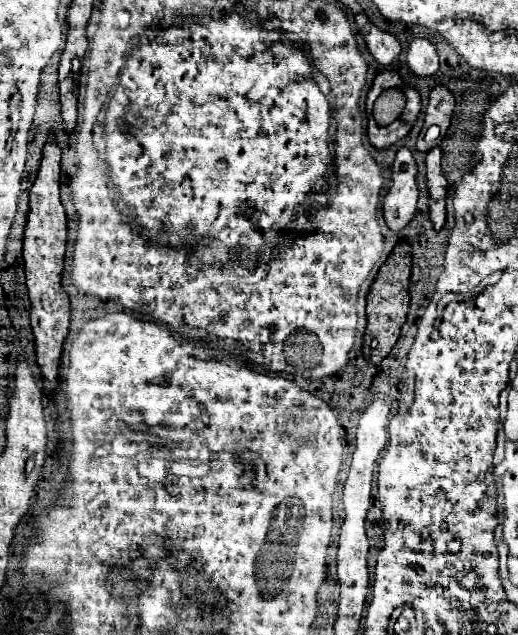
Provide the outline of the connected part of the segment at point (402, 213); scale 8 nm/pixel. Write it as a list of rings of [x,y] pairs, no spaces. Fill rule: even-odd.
[[[399,148],[393,162],[393,184],[383,202],[385,222],[393,232],[399,232],[415,214],[417,190],[417,164],[409,148]]]

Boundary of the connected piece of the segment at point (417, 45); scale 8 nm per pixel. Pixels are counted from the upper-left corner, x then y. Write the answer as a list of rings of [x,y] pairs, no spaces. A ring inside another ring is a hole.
[[[415,38],[407,50],[407,64],[417,76],[433,76],[439,68],[435,44],[429,38]]]

